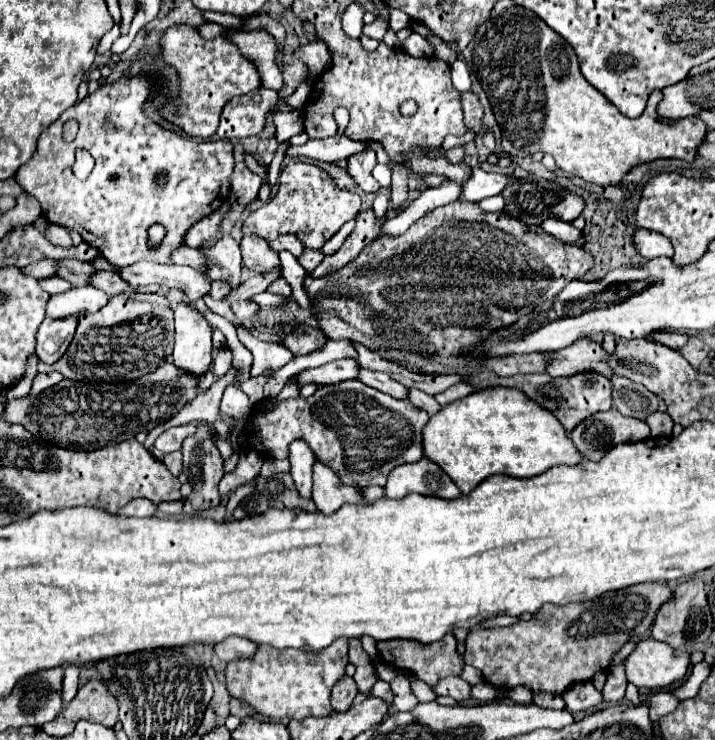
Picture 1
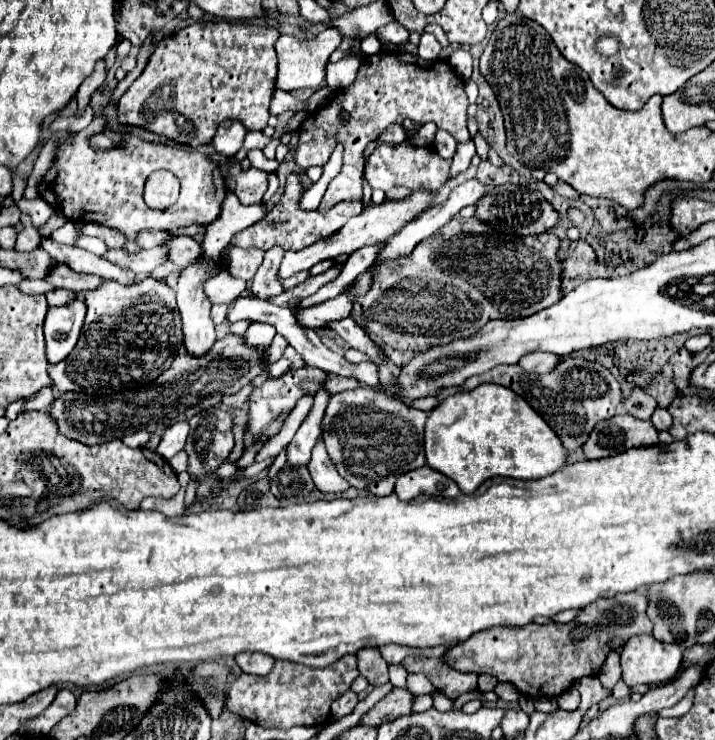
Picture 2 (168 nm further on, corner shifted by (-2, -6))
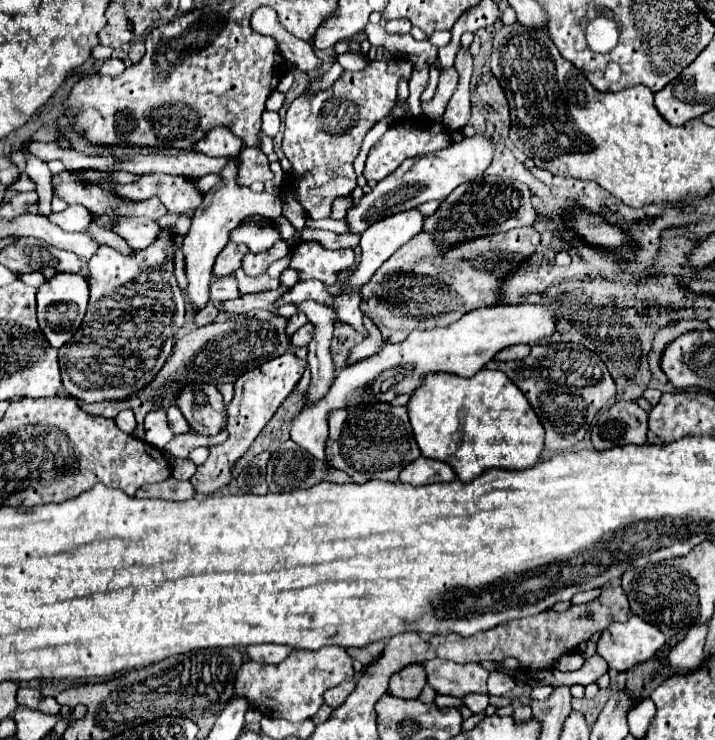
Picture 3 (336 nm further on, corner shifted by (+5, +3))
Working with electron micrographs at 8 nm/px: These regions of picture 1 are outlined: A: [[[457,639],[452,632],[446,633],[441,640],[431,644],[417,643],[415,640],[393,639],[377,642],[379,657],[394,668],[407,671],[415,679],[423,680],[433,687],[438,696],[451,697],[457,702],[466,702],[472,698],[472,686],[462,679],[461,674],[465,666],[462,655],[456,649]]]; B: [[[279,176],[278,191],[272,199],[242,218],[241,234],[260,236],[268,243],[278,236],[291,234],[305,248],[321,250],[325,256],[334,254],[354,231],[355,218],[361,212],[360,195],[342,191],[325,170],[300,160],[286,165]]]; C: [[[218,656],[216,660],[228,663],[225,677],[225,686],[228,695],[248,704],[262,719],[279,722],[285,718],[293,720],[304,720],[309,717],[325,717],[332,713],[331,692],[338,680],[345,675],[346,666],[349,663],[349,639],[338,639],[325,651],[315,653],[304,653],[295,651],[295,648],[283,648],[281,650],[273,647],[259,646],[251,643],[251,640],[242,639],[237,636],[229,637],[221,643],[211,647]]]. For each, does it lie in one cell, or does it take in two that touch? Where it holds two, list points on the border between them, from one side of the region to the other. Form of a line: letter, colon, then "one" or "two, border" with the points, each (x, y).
A: two, border (460, 677), (448, 675), (441, 679), (435, 687)
B: two, border (354, 219), (348, 220), (321, 249)
C: two, border (259, 646), (252, 658), (235, 659), (228, 663)

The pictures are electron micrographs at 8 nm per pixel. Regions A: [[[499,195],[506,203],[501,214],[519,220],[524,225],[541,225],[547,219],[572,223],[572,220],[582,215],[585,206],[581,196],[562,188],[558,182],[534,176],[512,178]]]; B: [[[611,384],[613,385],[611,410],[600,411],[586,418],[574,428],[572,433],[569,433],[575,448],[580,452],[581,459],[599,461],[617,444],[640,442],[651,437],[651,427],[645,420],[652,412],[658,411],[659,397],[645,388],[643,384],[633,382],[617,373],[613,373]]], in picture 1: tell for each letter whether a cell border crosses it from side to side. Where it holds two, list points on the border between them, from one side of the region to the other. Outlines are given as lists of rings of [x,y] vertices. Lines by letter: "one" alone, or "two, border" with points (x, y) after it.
A: one
B: two, border (612, 407), (623, 415), (644, 420)

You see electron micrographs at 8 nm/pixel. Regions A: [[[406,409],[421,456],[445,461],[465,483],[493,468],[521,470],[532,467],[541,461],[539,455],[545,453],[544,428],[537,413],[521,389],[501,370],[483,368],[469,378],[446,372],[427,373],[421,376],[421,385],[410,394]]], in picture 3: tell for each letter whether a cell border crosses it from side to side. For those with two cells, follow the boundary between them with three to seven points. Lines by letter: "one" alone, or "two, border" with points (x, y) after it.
A: one

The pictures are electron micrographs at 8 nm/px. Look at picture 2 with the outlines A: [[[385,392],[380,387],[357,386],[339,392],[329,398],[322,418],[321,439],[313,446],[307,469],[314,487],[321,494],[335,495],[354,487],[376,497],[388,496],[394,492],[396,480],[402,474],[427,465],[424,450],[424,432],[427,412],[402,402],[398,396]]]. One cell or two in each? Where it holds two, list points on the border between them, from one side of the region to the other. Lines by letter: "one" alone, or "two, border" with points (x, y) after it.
A: two, border (322, 438), (329, 459), (349, 486)

